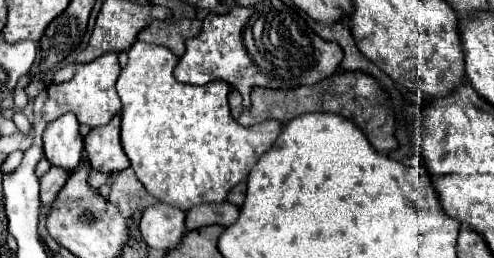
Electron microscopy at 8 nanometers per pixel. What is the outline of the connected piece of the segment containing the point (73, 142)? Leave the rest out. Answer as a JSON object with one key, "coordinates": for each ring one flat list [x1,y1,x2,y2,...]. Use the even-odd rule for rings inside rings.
{"coordinates":[[65,113,43,131,43,151,51,165,67,171,75,169,83,155,83,137,75,115]]}

